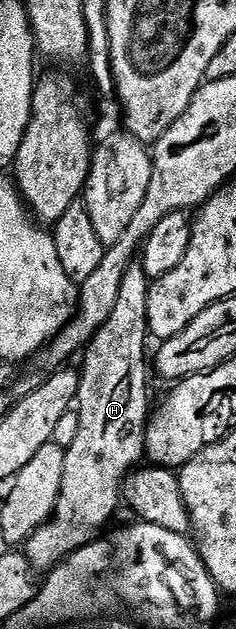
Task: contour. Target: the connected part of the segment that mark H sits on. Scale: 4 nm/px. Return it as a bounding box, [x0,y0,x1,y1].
[23,261,151,573]

